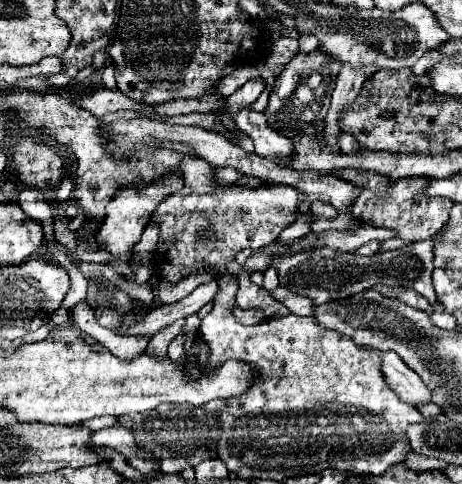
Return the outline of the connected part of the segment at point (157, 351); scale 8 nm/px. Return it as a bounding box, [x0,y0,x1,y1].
[145,318,184,359]

